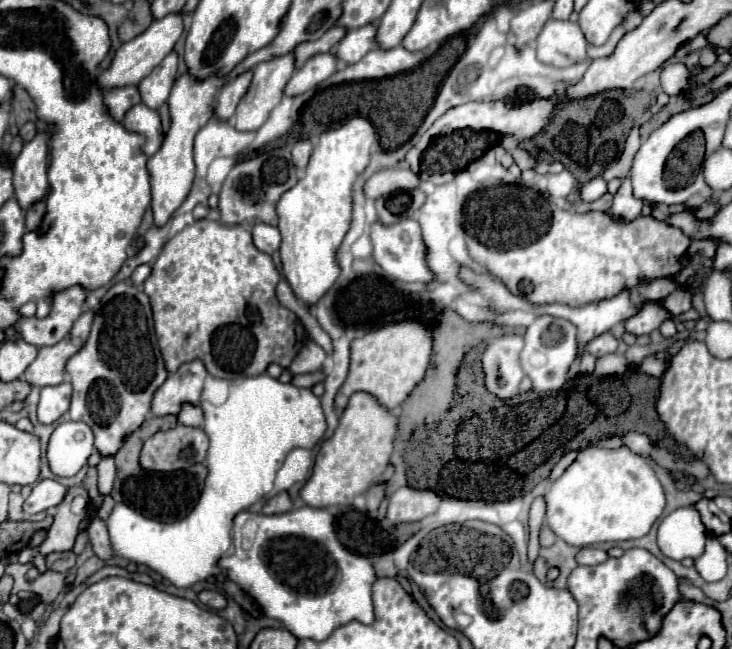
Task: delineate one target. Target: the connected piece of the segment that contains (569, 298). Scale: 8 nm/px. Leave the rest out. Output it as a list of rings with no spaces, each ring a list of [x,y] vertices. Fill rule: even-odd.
[[[552,206],[552,226],[548,226],[548,234],[540,234],[532,246],[520,246],[520,250],[488,250],[484,242],[482,246],[468,246],[470,256],[486,266],[496,278],[500,278],[512,294],[526,298],[532,304],[552,304],[564,302],[566,306],[584,306],[584,302],[598,302],[600,298],[614,298],[620,290],[632,290],[640,284],[652,282],[656,278],[672,278],[676,276],[688,260],[690,238],[684,238],[680,230],[672,230],[666,222],[654,220],[650,216],[638,216],[632,222],[620,222],[604,212],[566,212]]]

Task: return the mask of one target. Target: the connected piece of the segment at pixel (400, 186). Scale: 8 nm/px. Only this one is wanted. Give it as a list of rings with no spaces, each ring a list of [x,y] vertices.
[[[390,168],[390,170],[380,170],[372,174],[364,184],[364,192],[368,198],[376,200],[384,194],[392,194],[396,190],[414,190],[418,186],[420,186],[420,176],[412,174],[412,170]]]

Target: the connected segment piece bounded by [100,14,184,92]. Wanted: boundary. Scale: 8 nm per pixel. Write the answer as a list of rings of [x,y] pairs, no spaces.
[[[168,14],[162,20],[154,20],[148,26],[148,30],[144,30],[130,42],[124,42],[114,52],[110,66],[100,74],[100,90],[108,92],[108,90],[112,90],[112,86],[132,86],[132,82],[138,84],[164,60],[164,56],[174,48],[176,40],[182,36],[182,32],[184,32],[184,20],[180,14]]]

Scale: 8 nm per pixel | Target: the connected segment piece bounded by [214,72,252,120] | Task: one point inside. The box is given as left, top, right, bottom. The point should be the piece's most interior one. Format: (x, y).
(230, 95)

